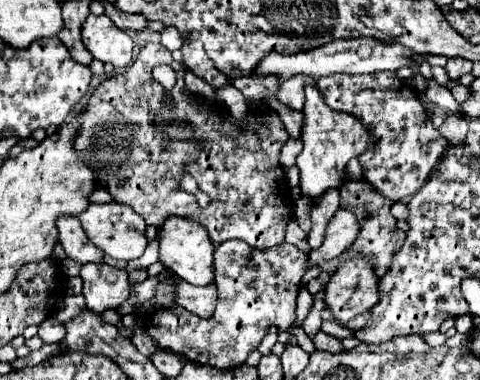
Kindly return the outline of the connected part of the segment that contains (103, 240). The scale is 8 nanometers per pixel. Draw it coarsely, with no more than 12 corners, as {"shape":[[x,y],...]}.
{"shape":[[124,203],[78,215],[90,241],[114,259],[148,245],[144,219]]}

